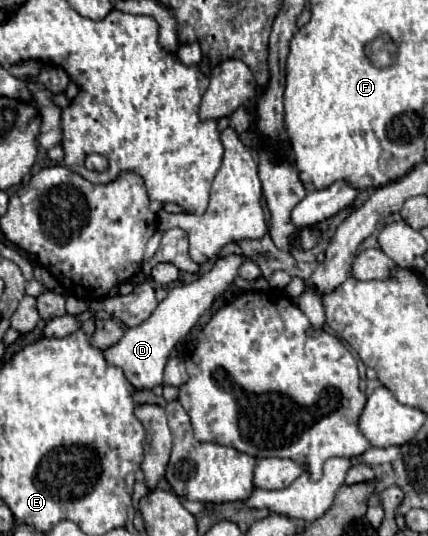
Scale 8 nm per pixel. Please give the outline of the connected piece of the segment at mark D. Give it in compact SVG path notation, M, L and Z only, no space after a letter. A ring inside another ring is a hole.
M246 256L218 258L214 268L208 274L204 274L202 278L198 278L196 282L172 288L146 322L142 322L140 326L128 328L124 332L124 336L120 338L120 344L114 344L112 348L102 350L104 360L108 360L108 364L112 364L112 366L124 368L124 376L132 384L134 390L162 386L162 372L164 372L164 366L166 366L174 346L178 344L180 338L184 338L192 330L192 326L198 322L198 318L212 306L214 298L220 296L228 288L228 284L234 282L238 268L244 260L246 260Z

